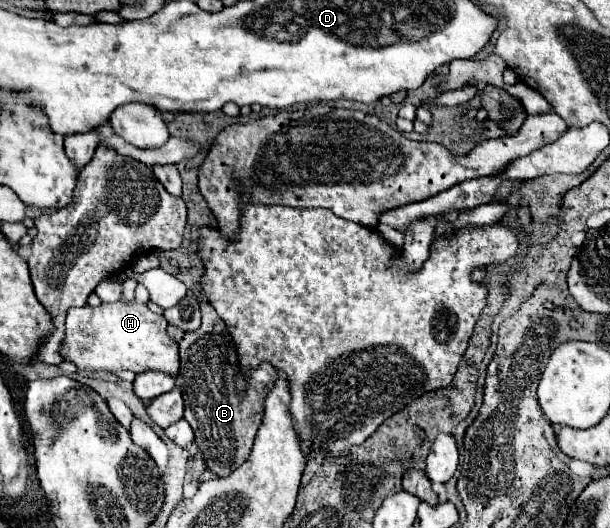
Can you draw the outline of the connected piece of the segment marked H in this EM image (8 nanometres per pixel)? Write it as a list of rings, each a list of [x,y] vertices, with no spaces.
[[[138,284],[135,289],[135,298],[131,302],[113,302],[113,304],[101,304],[97,308],[93,306],[81,306],[81,308],[69,308],[67,312],[67,322],[65,322],[65,338],[61,342],[59,354],[63,360],[73,362],[77,370],[89,370],[89,372],[117,372],[117,370],[131,370],[135,374],[145,372],[145,370],[159,370],[167,374],[177,374],[179,370],[179,348],[177,344],[167,336],[167,320],[159,314],[153,314],[147,308],[149,302],[148,290],[142,284]]]

